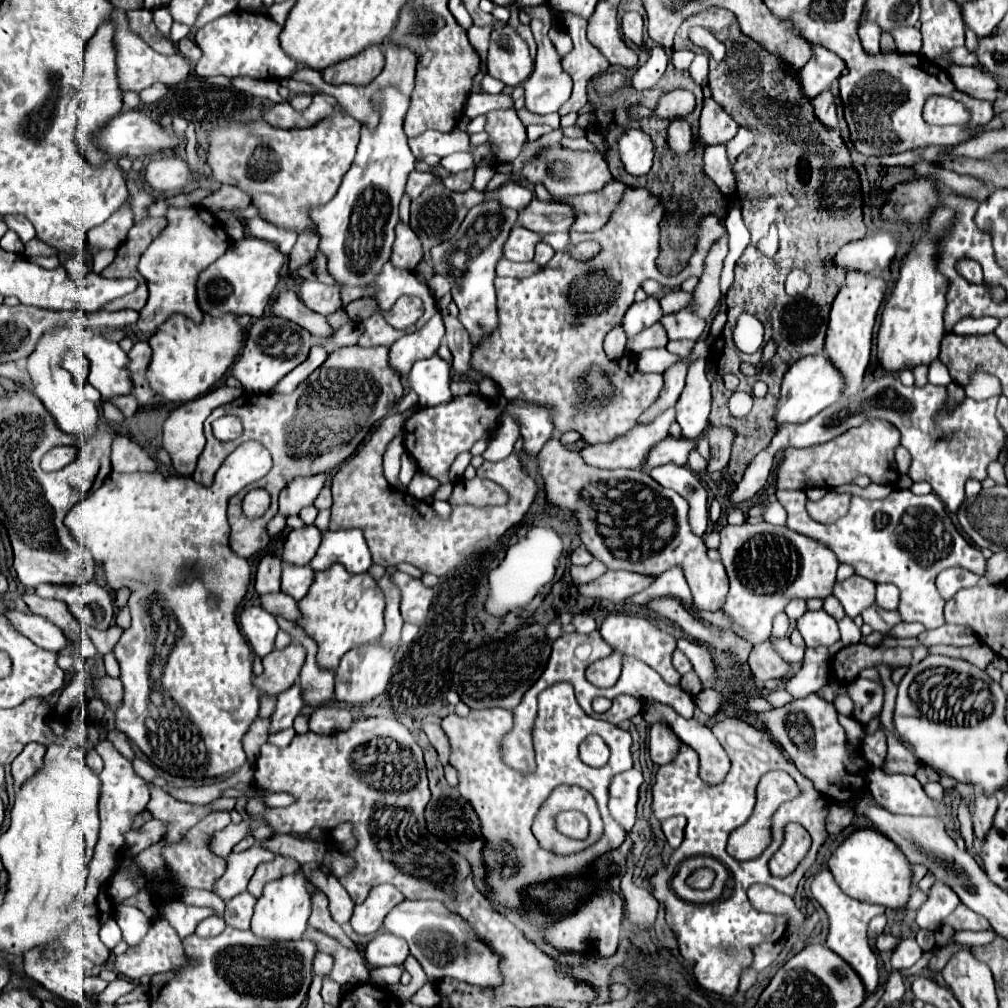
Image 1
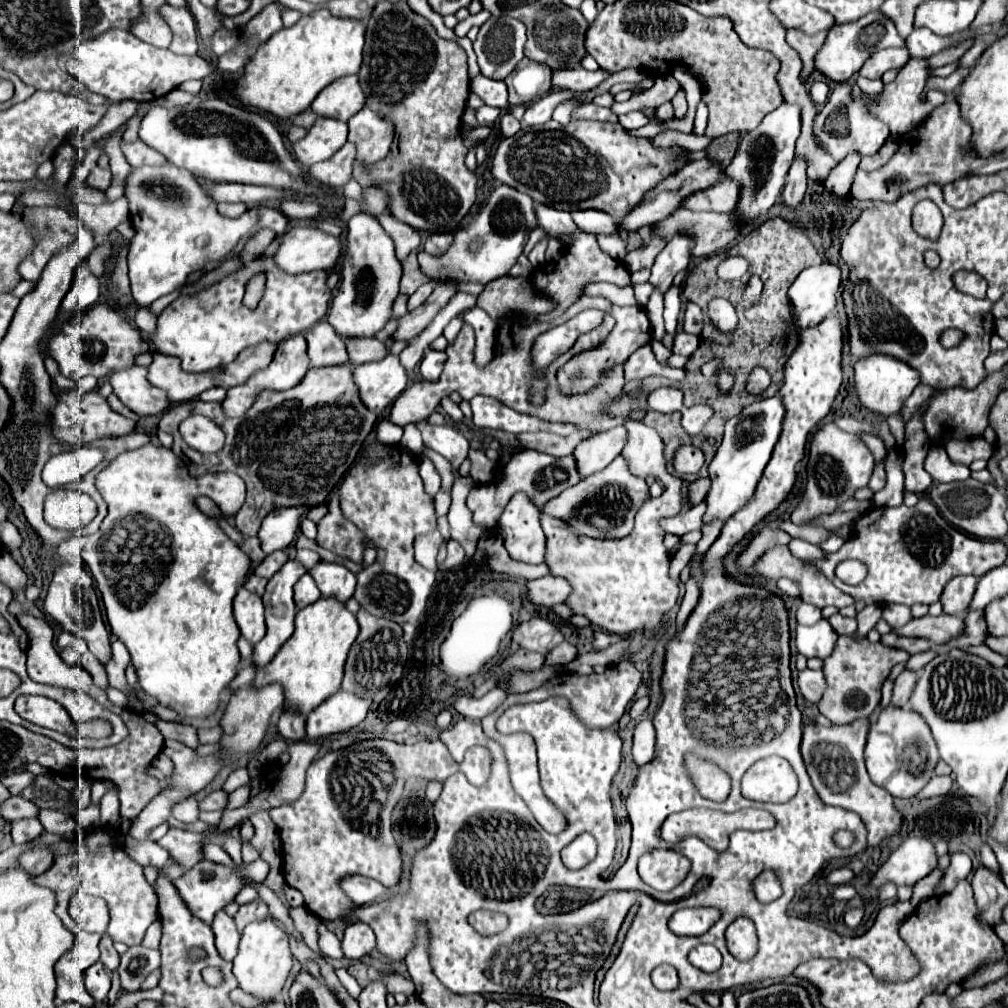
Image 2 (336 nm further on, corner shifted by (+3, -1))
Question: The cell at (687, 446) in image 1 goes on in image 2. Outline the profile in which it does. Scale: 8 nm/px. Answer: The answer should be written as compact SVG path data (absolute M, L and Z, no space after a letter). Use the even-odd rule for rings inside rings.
M618 456L604 470L580 480L576 486L566 488L560 496L550 500L542 510L566 520L580 534L592 538L622 538L632 532L634 514L648 498L648 484L644 478L630 472L624 456ZM628 496L628 500L626 500Z

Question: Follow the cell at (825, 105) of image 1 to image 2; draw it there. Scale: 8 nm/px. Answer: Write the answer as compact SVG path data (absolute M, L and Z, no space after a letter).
M796 156L792 166L790 166L786 186L782 192L782 198L788 206L798 206L804 192L806 192L806 180L808 180L806 178L806 166L808 166L808 160L804 156Z

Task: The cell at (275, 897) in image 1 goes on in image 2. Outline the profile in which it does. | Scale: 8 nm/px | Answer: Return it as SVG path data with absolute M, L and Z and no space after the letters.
M266 916L260 922L252 922L242 930L242 940L240 940L240 950L238 956L234 958L234 976L238 978L238 984L244 992L256 994L264 1000L274 1000L290 970L294 964L294 954L290 950L290 940L288 934L274 922L272 916Z

